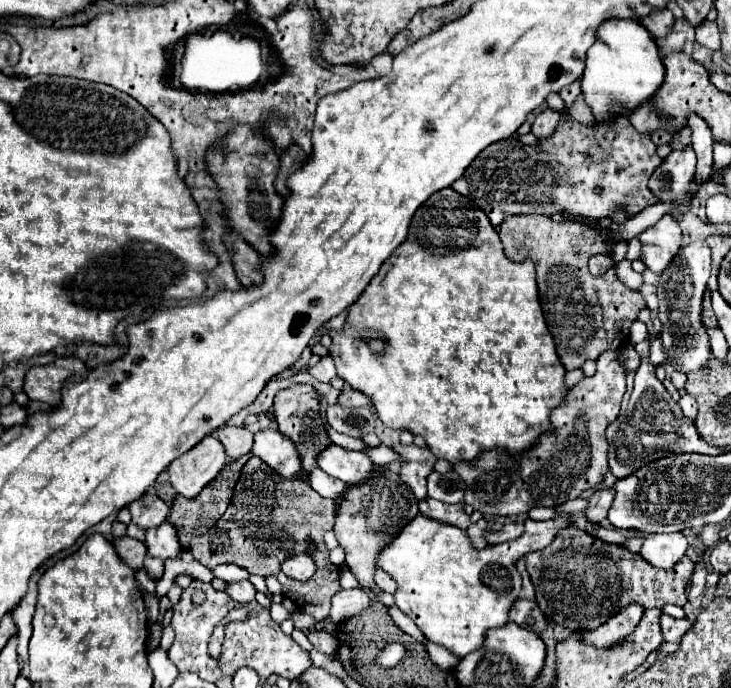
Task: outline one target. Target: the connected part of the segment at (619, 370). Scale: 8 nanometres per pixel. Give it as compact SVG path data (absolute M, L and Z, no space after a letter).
M617 351L603 353L597 359L595 375L581 379L573 389L569 389L565 401L551 411L551 429L547 433L541 433L535 445L531 445L523 453L507 453L501 449L491 449L479 453L473 461L461 461L457 467L453 467L467 483L465 503L469 503L473 509L481 511L487 517L509 517L527 513L531 507L557 507L565 501L577 499L587 489L595 489L609 471L605 429L619 415L623 395L625 395L625 369L617 361Z

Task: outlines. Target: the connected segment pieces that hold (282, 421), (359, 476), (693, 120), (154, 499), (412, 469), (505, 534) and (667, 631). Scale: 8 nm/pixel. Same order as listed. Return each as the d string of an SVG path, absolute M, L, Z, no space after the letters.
M293 385L275 395L275 419L279 423L279 431L297 445L303 469L309 471L315 467L313 457L317 455L317 449L323 449L325 445L331 445L323 421L319 417L319 397L317 391L311 385Z
M337 445L323 449L315 457L315 461L317 461L317 467L321 467L327 475L345 481L347 485L353 485L353 483L357 485L373 471L373 463L365 453L347 451Z
M691 113L687 117L687 125L691 129L691 143L697 153L697 181L701 185L709 179L711 163L713 163L713 135L703 117Z
M151 489L151 491L147 491L145 497L133 501L133 503L129 505L129 511L131 511L131 515L133 515L133 521L135 521L139 527L151 529L151 527L157 527L161 521L167 519L167 515L169 515L169 505L167 505L163 499L159 499L159 497L153 493L153 489Z
M405 463L401 467L401 479L411 487L411 491L415 493L417 499L425 499L427 497L427 475L433 471L433 467L429 463Z
M513 521L513 523L505 523L501 531L497 533L487 533L487 541L489 545L497 545L497 543L505 543L505 541L511 541L511 539L517 539L521 537L525 531L523 523L521 521Z
M661 613L661 619L659 619L659 625L661 625L661 633L663 633L663 639L667 641L681 641L681 637L689 631L691 623L687 619L673 619L669 617L667 613Z

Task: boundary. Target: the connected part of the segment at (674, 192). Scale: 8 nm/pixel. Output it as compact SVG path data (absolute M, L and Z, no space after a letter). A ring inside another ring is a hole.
M691 147L673 149L671 155L661 163L661 167L649 179L649 189L661 201L685 201L685 185L695 173L695 153Z

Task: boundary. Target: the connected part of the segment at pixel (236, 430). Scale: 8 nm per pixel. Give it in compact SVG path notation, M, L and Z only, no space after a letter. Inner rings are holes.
M223 425L215 431L215 437L223 443L225 453L229 459L237 459L251 453L253 447L253 433L247 427L231 427Z

